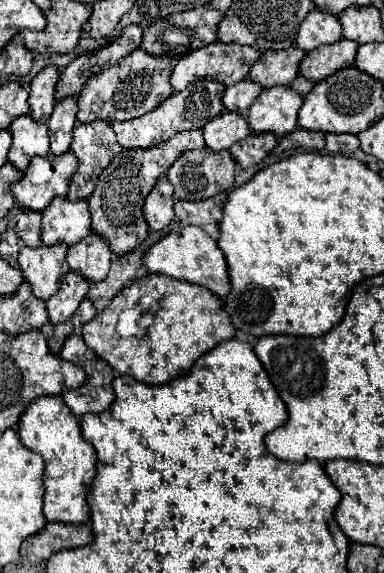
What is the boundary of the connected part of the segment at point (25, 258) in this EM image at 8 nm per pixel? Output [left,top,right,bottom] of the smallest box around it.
[19,247,69,301]

